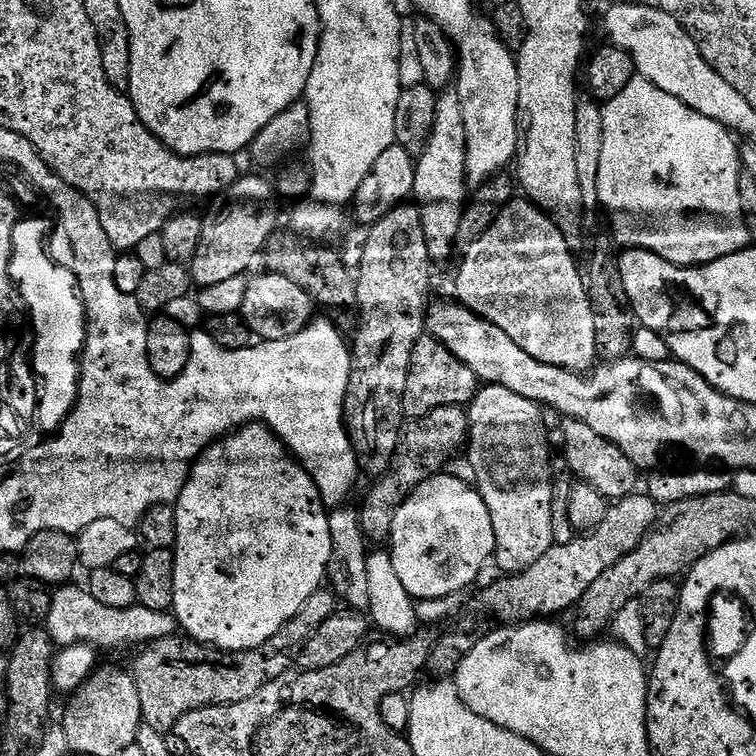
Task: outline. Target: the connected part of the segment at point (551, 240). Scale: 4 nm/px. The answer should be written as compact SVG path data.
M513 198L497 214L490 230L486 230L486 234L482 234L482 238L478 238L474 243L467 245L465 252L468 253L465 254L464 261L460 264L460 273L456 276L455 299L459 303L471 310L474 315L482 317L483 320L489 320L494 326L498 326L498 330L506 330L506 334L510 338L514 338L514 342L518 342L518 346L522 346L522 350L526 350L526 354L530 354L530 358L538 358L538 362L559 368L569 368L572 372L582 373L589 371L597 363L598 357L596 355L596 343L594 342L594 310L590 310L588 285L582 275L581 265L579 268L576 265L575 258L572 257L575 256L574 249L570 247L568 239L562 234L562 230L558 230L556 221L547 212L541 212L527 198Z

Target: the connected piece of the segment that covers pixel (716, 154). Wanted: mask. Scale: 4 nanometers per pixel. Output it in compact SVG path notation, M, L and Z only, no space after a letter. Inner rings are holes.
M639 78L631 80L626 86L626 90L622 90L622 94L618 94L614 99L607 101L603 105L603 110L602 126L604 133L602 134L602 163L598 165L598 198L601 209L609 208L614 215L620 216L620 225L616 228L616 236L614 235L617 245L624 244L625 249L641 248L647 252L658 254L670 262L685 266L709 264L718 258L741 252L743 248L749 247L750 237L743 218L744 211L740 197L740 178L742 175L740 148L733 133L729 132L727 128L723 128L714 118L706 118L706 114L698 114L698 110L690 110L690 106L678 102L678 98L666 94L666 90L658 90L658 86L654 86L654 82Z

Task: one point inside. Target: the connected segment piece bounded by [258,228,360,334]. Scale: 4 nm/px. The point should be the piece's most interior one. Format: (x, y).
(320, 271)

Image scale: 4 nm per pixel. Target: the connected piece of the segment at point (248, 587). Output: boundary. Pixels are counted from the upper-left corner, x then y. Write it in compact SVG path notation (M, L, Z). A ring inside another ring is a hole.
M255 422L246 424L234 432L229 432L223 440L218 440L210 447L205 448L199 460L193 464L192 470L188 474L188 481L182 486L174 507L178 522L178 534L174 549L172 612L176 617L177 625L188 639L197 640L199 644L207 644L208 647L216 648L219 652L254 650L258 646L270 642L270 638L274 638L274 634L278 634L278 630L282 630L282 626L286 626L286 622L290 622L290 618L294 618L294 614L298 614L302 610L302 606L306 606L310 597L315 592L321 591L328 575L328 563L332 549L330 546L330 522L328 521L329 509L324 507L322 498L318 494L318 486L314 486L314 478L310 478L308 471L298 463L286 445L268 429L267 424Z

